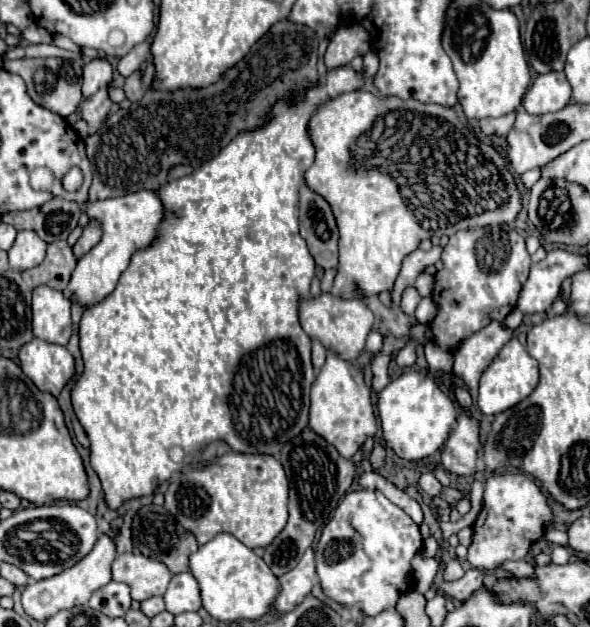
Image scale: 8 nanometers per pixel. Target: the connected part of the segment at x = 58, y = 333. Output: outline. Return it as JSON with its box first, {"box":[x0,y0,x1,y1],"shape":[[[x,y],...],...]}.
{"box":[32,285,72,345],"shape":[[[38,285],[32,291],[32,329],[34,335],[50,343],[68,345],[72,335],[70,299],[62,291]]]}

